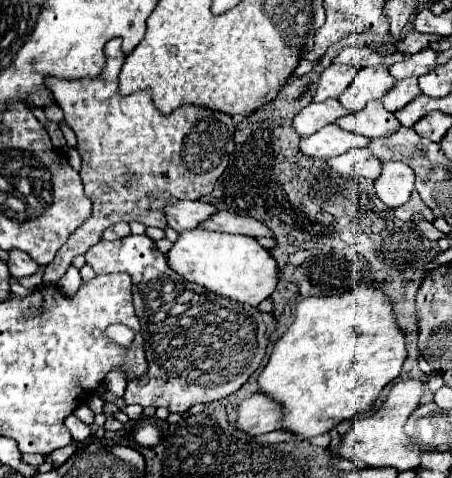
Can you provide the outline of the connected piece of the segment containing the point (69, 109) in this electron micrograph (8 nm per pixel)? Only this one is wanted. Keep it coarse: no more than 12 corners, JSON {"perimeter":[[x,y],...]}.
{"perimeter":[[122,38],[96,78],[44,84],[78,138],[92,216],[46,266],[58,284],[112,224],[166,228],[212,192],[232,116],[122,96]]}

